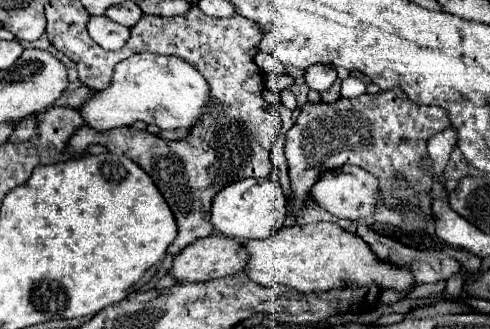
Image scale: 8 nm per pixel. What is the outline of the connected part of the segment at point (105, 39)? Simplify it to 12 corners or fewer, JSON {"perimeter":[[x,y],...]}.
{"perimeter":[[90,16],[88,34],[104,50],[120,50],[128,28]]}

